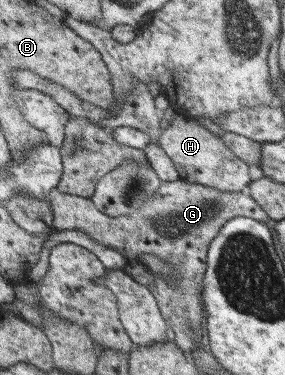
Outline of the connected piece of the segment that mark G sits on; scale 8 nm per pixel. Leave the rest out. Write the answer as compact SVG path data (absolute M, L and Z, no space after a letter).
M181 179L163 182L154 196L146 199L146 203L131 215L111 217L97 209L89 197L59 193L55 188L46 196L46 201L52 209L54 231L83 230L90 238L117 250L130 262L138 261L137 257L146 253L168 263L168 279L146 268L155 282L154 286L147 289L153 294L172 339L191 353L199 346L199 325L203 325L203 313L207 313L203 305L203 272L206 271L206 253L211 241L231 218L268 220L266 212L248 196L246 190L221 192Z

